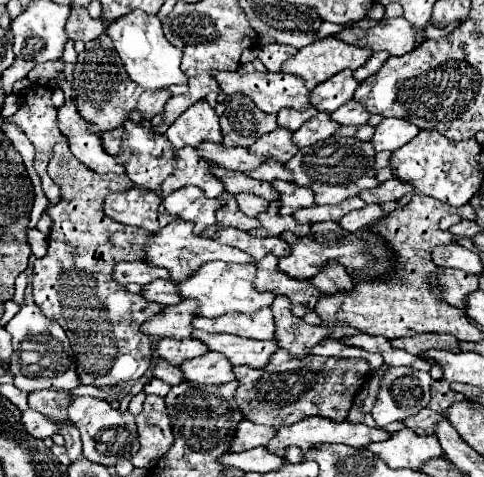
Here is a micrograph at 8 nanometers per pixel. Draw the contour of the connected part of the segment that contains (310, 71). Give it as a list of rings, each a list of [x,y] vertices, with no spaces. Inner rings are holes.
[[[328,36],[322,42],[300,48],[296,56],[282,64],[282,72],[302,78],[306,88],[312,90],[316,84],[332,78],[344,68],[356,70],[366,62],[366,58],[370,58],[370,50],[362,50],[360,46],[346,46],[346,42]]]

